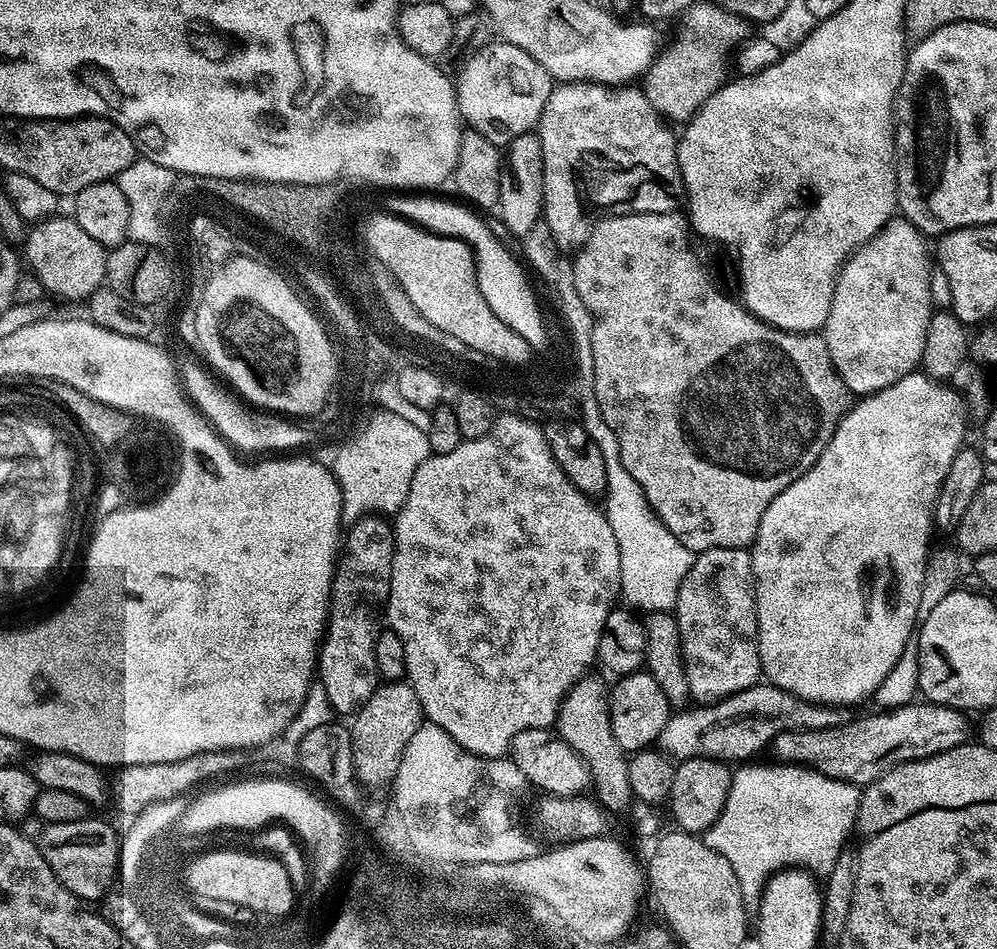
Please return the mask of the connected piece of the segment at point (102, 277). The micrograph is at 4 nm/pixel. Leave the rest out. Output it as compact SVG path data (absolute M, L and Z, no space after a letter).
M57 214L29 227L22 245L26 264L31 275L42 282L49 297L61 296L64 300L87 301L89 294L105 283L108 274L108 252L71 215Z

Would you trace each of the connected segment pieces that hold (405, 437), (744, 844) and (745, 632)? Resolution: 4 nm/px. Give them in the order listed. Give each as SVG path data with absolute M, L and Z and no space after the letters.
M382 419L379 424L368 427L362 438L356 439L353 449L341 453L342 464L334 469L338 479L344 480L344 492L348 492L348 512L360 512L365 518L382 514L378 512L399 512L418 466L429 455L428 434L421 425Z
M785 762L756 763L745 763L733 771L724 809L702 836L710 850L722 854L722 858L734 866L734 874L738 874L738 886L742 886L742 898L749 906L759 905L760 894L769 876L785 868L799 866L817 877L827 877L834 862L838 862L838 854L849 843L848 835L857 827L862 795L857 785L824 776L813 767Z
M715 548L699 553L678 590L674 615L684 640L684 665L690 697L697 705L715 704L735 692L744 692L761 679L760 651L756 645L756 580L752 577L752 553L748 548Z

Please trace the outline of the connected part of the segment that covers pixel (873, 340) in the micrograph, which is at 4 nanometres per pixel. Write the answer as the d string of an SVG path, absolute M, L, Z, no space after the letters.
M893 218L876 237L867 240L844 263L840 277L836 280L830 314L824 323L822 335L824 348L830 354L842 382L846 382L849 392L881 392L886 386L921 367L920 359L926 350L926 330L934 311L930 294L930 274L934 260L927 242L925 233L915 228L909 220Z

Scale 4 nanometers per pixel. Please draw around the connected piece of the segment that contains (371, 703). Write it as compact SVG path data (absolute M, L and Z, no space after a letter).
M384 682L376 693L367 700L359 712L355 713L352 733L352 753L356 755L360 775L365 780L396 777L398 766L402 762L402 754L406 750L406 742L414 738L419 730L425 714L420 708L418 694L414 694L412 685L407 682Z

